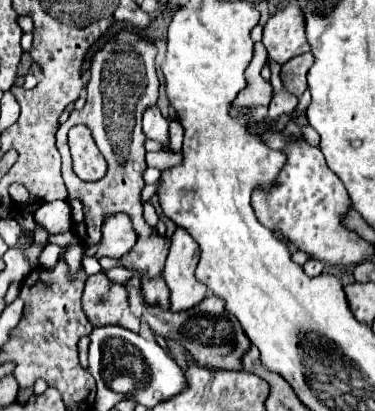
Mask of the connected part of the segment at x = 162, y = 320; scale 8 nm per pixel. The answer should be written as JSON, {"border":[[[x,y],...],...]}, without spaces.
{"border":[[[132,276],[124,288],[128,290],[130,312],[134,312],[140,322],[148,324],[156,336],[162,336],[164,340],[176,340],[194,356],[198,364],[206,364],[206,368],[212,366],[218,370],[240,370],[240,358],[250,348],[250,340],[246,338],[240,324],[224,310],[224,304],[220,300],[198,304],[186,312],[162,312],[160,308],[146,304],[140,290],[140,280],[136,276]]]}

